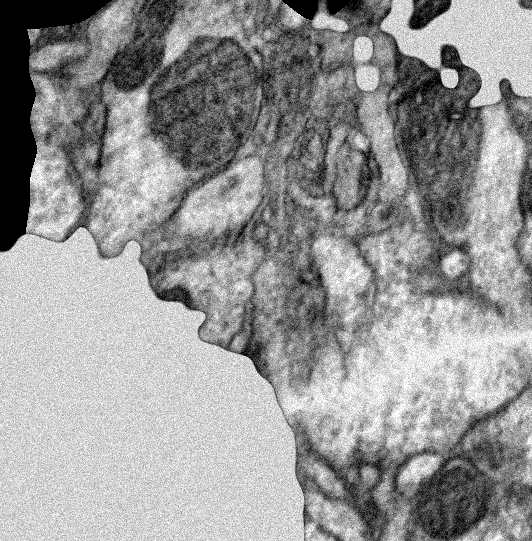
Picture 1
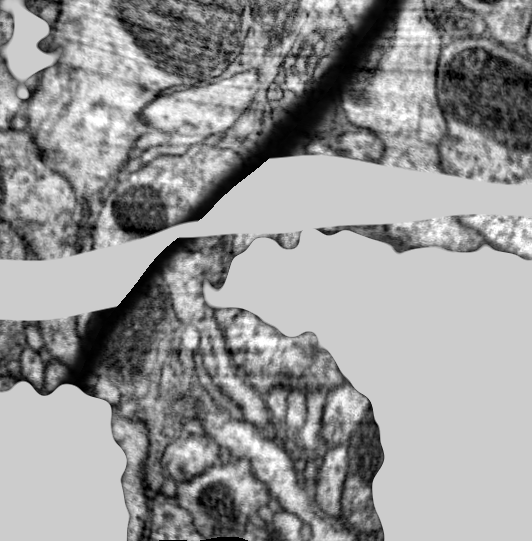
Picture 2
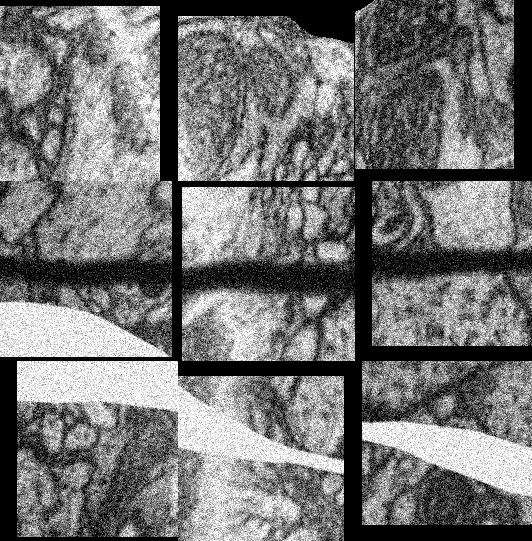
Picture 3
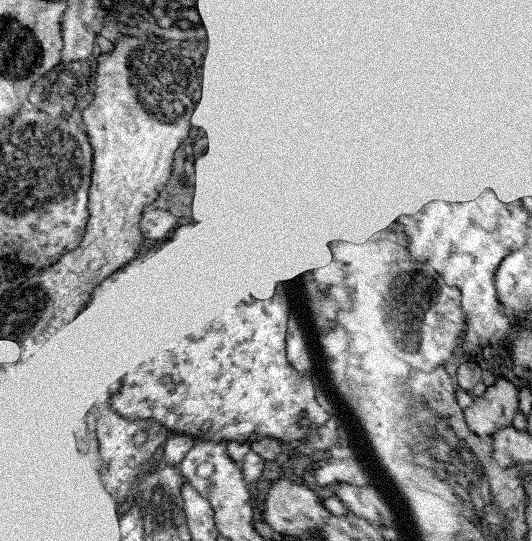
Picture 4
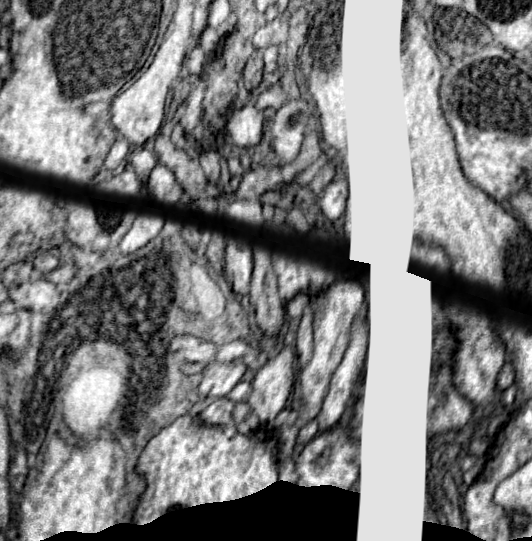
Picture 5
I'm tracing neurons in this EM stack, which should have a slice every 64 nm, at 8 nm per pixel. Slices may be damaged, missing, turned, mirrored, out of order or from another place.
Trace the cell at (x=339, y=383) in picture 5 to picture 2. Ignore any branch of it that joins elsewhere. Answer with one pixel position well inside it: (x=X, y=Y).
(x=332, y=474)

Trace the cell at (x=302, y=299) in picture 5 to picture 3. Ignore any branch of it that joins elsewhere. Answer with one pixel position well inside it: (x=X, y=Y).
(x=333, y=480)

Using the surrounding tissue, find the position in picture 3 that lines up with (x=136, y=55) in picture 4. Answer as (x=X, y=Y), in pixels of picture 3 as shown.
(x=430, y=92)

